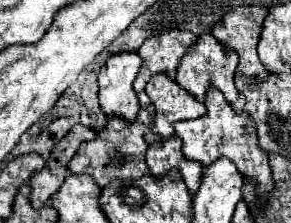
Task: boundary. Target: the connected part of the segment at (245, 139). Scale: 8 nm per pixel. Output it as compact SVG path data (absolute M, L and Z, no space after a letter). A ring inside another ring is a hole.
M211 87L207 91L205 107L207 107L205 117L193 119L193 121L181 121L181 123L173 125L175 133L183 141L183 155L189 161L199 161L203 167L207 167L209 163L213 163L219 157L231 159L237 165L241 177L255 181L255 193L259 193L257 195L259 205L263 205L265 197L269 197L269 193L273 191L273 179L271 179L271 169L269 169L267 155L257 145L257 133L253 129L253 121L247 117L247 113L235 111L225 101L223 93L219 89L215 89L215 87Z

